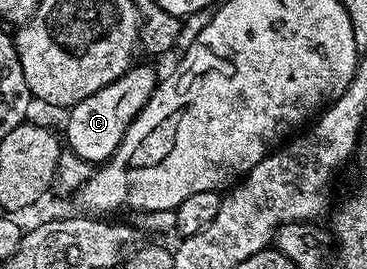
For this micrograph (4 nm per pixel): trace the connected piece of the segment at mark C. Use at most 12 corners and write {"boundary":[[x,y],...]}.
{"boundary":[[149,66],[68,107],[64,141],[104,164],[151,100]]}

